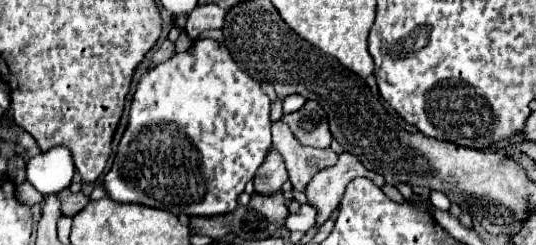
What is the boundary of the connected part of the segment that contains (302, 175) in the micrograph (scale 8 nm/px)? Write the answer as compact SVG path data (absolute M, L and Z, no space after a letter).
M275 122L273 124L273 146L279 150L283 156L285 168L289 172L289 180L293 188L299 192L305 190L305 184L323 168L329 168L329 164L337 162L337 154L331 148L319 150L319 148L309 148L301 146L289 126L285 122Z

